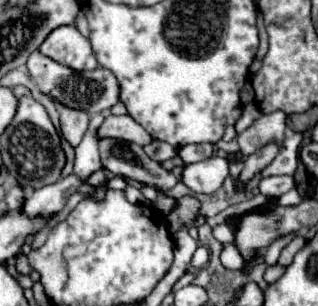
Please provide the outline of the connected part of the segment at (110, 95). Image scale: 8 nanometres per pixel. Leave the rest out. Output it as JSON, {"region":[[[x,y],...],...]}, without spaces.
{"region":[[[34,51],[28,57],[28,71],[30,71],[30,77],[40,87],[42,93],[58,99],[66,107],[82,109],[90,115],[106,111],[106,109],[114,107],[120,101],[120,83],[114,77],[114,73],[104,69],[104,67],[92,69],[92,71],[74,71],[70,67],[64,67],[64,65],[52,61],[50,57],[42,55],[40,51]]]}

